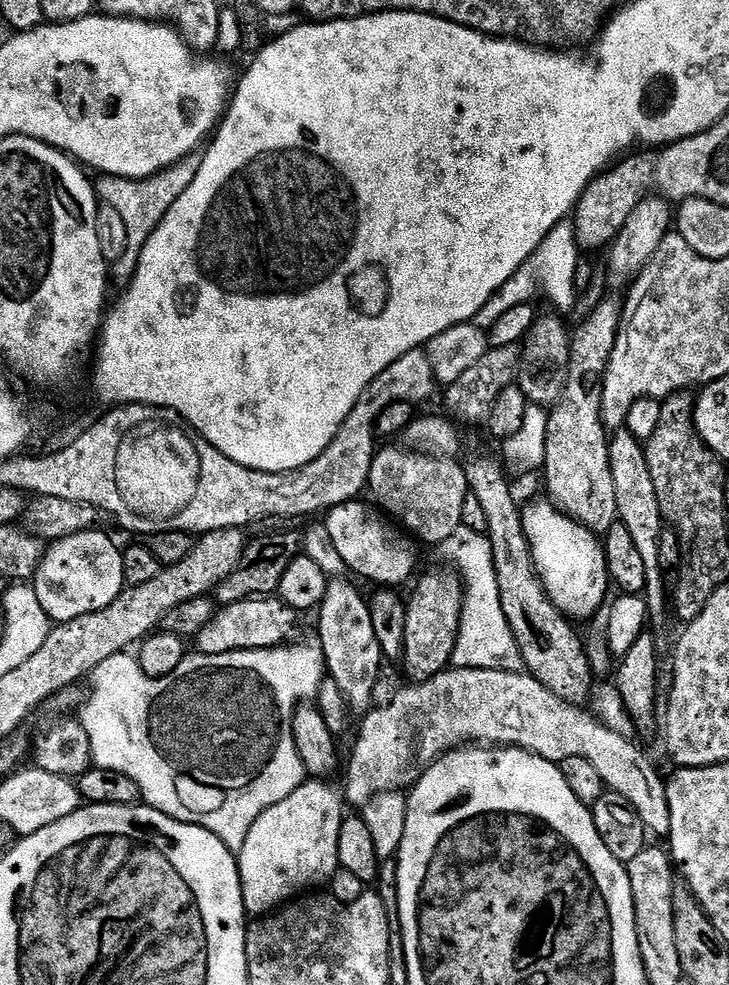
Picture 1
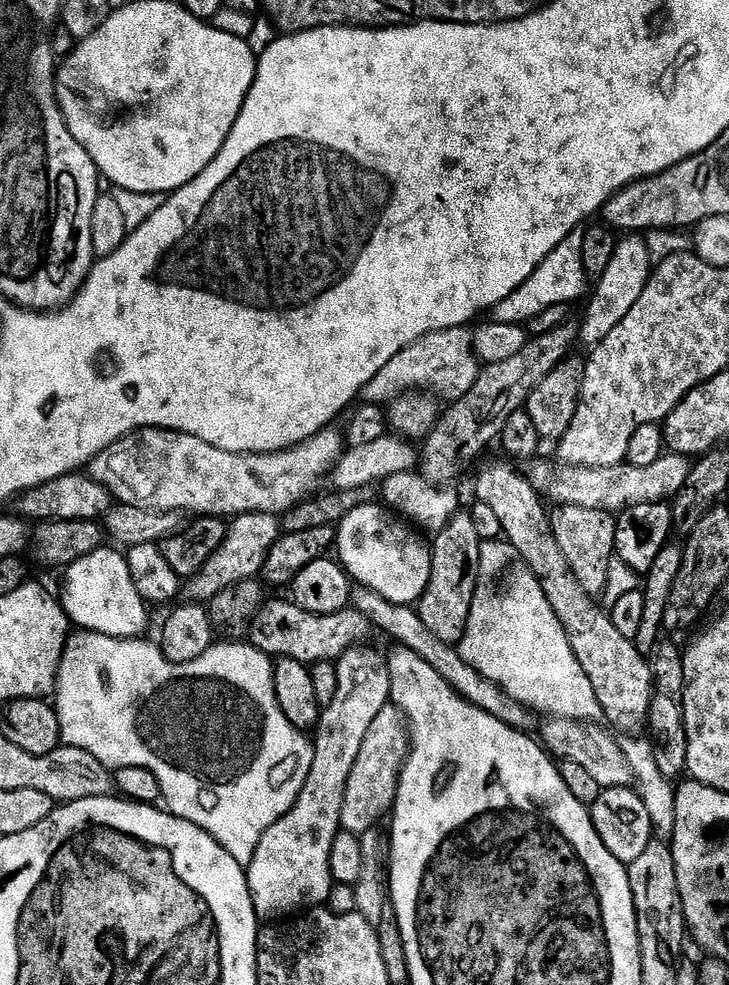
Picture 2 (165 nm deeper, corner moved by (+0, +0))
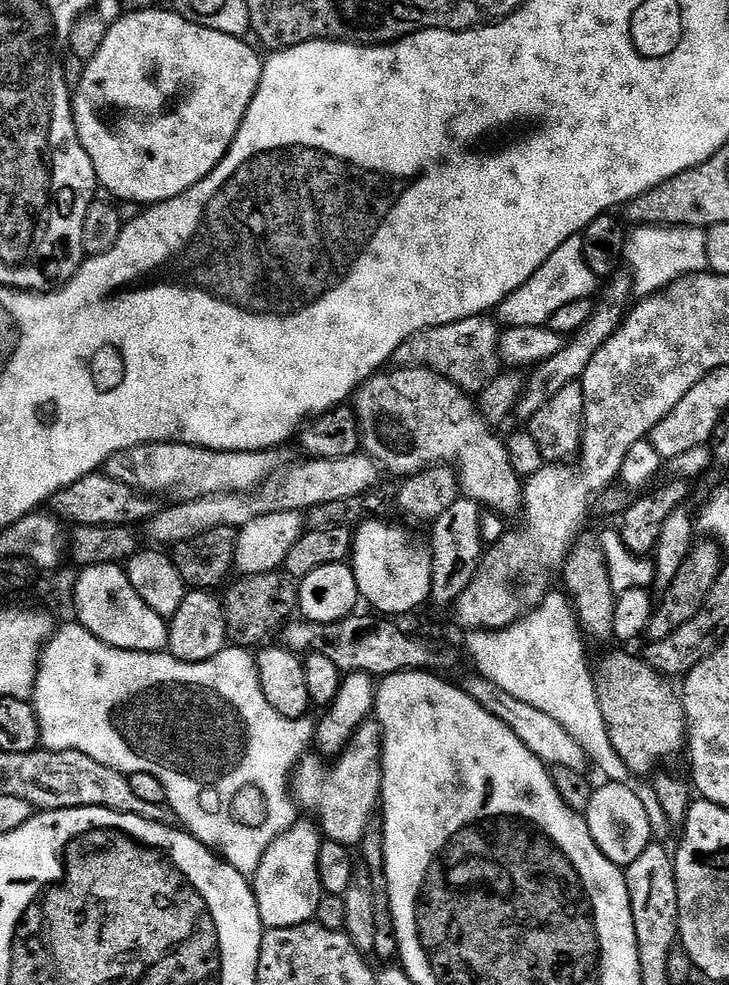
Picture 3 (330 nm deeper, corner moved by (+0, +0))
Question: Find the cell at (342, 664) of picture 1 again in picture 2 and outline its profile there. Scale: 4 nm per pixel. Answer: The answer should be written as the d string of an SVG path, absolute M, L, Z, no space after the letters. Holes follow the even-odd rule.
M353 646L335 661L338 690L334 694L334 702L330 702L330 706L321 711L320 722L314 732L314 762L310 766L310 774L294 806L281 820L274 822L270 830L266 830L262 842L258 842L254 858L246 865L248 889L256 907L257 917L261 921L268 922L273 918L283 917L280 916L283 912L296 914L301 910L327 905L328 896L332 893L334 881L330 870L330 850L334 846L334 838L342 830L340 819L346 798L346 782L350 782L350 770L354 770L354 762L358 762L358 750L362 750L366 730L370 730L374 718L378 718L378 710L390 703L392 695L387 659L383 655L379 656L374 649L364 647Z

